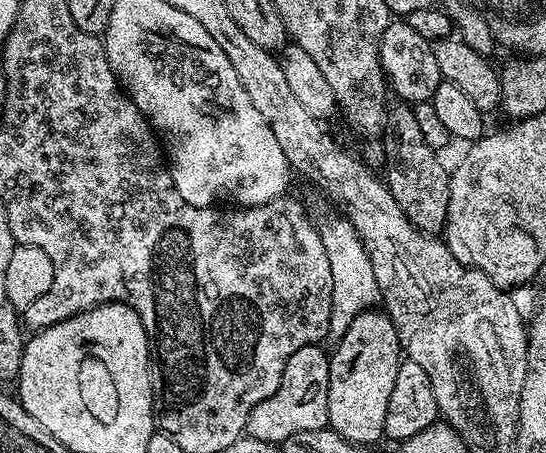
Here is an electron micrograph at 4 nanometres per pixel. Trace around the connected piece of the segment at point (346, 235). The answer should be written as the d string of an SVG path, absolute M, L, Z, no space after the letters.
M332 212L328 218L318 219L321 244L325 244L325 256L329 256L329 268L333 268L333 304L326 341L337 344L358 314L370 311L380 301L377 276L373 276L373 264L369 264L369 252L357 236L353 224Z

